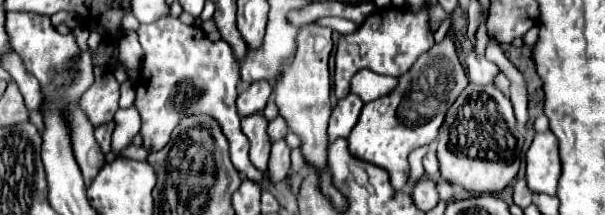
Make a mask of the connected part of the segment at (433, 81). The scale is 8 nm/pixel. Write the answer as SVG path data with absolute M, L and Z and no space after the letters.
M445 37L441 45L435 45L415 61L411 71L399 79L399 85L391 95L363 105L359 121L347 137L351 155L385 169L389 173L393 189L403 189L409 179L407 155L437 137L447 109L467 87L467 83L469 81L455 53L453 39Z

